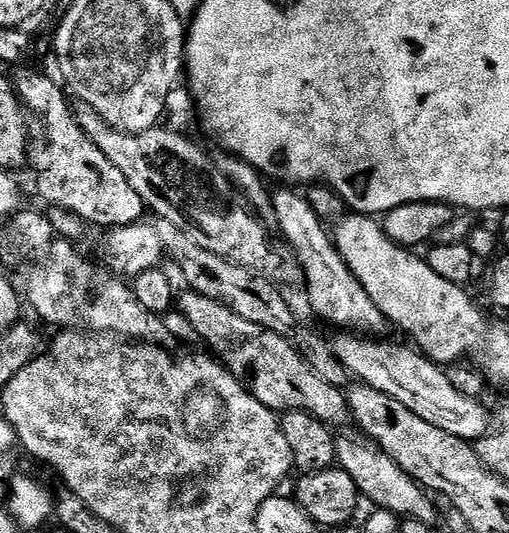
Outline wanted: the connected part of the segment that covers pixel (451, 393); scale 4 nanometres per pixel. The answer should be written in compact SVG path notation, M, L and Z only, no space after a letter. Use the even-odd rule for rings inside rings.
M339 333L329 349L335 354L336 361L346 369L348 376L355 375L360 384L377 389L405 405L429 425L437 425L437 429L445 429L445 433L453 433L453 437L461 437L468 441L480 439L493 426L493 415L482 407L479 399L469 397L458 391L449 381L446 370L434 359L427 358L414 346L394 347L391 343L369 341L367 337L355 333Z

